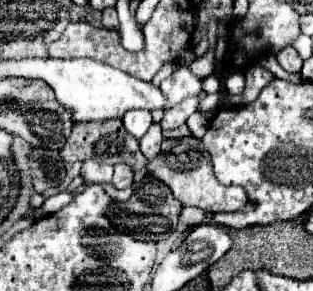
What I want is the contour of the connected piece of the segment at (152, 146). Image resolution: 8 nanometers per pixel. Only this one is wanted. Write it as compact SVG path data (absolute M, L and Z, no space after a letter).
M153 123L153 127L143 135L141 139L141 151L143 155L151 161L155 159L155 155L159 155L161 151L161 141L163 141L163 135L161 135L161 125L159 123Z

